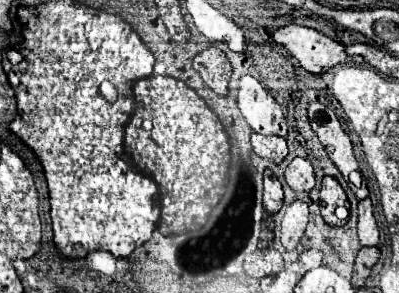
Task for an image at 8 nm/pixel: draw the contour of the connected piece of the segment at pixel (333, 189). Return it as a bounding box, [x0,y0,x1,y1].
[319,176,349,226]

